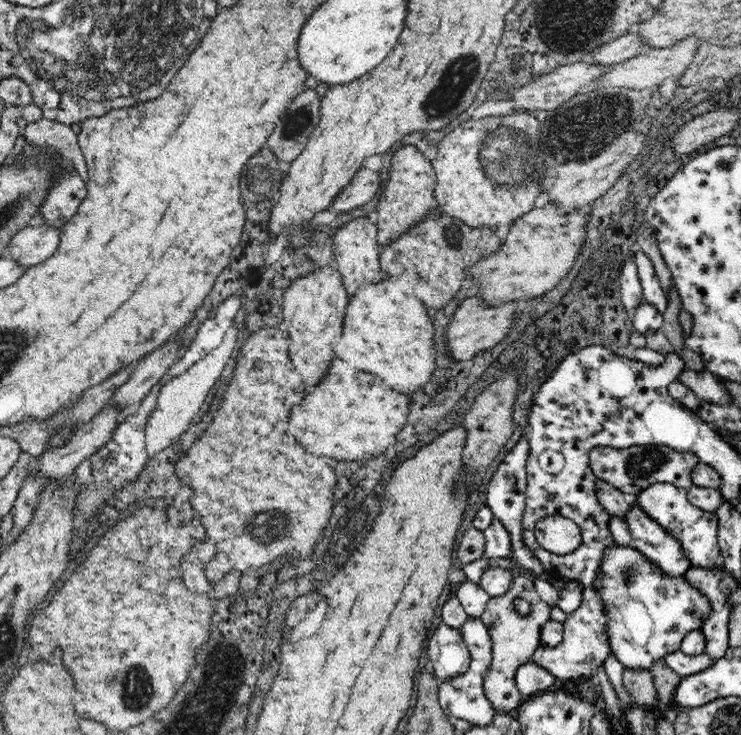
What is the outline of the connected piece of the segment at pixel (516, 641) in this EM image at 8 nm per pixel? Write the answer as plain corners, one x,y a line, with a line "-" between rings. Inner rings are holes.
513,559
510,573
512,573
513,584
510,586
510,590
501,597
491,597
480,618
491,636
493,650
491,664
484,675
484,693
498,713
515,713
516,708
525,700
516,687
515,674
519,666
531,660
534,650
542,646
540,632
542,632
542,626
551,619
551,607
540,598
539,592
531,584
531,577
516,574
516,562
-
516,598
524,598
530,604
531,612
529,614
522,616
516,611
514,607

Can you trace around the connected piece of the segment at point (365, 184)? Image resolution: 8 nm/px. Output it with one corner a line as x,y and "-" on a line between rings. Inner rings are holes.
361,168
352,178
352,182
332,200
332,204
326,210
334,212
346,212
368,204
376,192
382,188
382,178
378,171

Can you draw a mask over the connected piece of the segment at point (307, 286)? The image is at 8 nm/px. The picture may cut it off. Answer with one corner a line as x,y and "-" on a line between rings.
328,265
316,268
290,282
283,292
283,326
290,336
290,358
295,370
302,375
303,384
315,386
326,376
334,358
334,344
340,340
344,326
344,310
348,304
348,292
342,283
342,275

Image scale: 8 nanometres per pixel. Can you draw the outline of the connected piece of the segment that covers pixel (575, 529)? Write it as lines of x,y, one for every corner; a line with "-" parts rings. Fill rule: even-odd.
550,515
536,522
534,536
548,553
563,555
580,549
580,527
560,515

